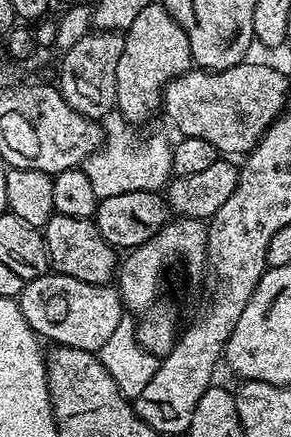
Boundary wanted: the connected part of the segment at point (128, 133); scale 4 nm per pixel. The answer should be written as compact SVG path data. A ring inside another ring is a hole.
M117 108L106 113L99 123L103 127L103 147L91 154L81 167L92 182L93 192L99 200L126 192L157 192L166 187L173 174L171 140L155 132L140 134L137 131L140 129L130 123Z

